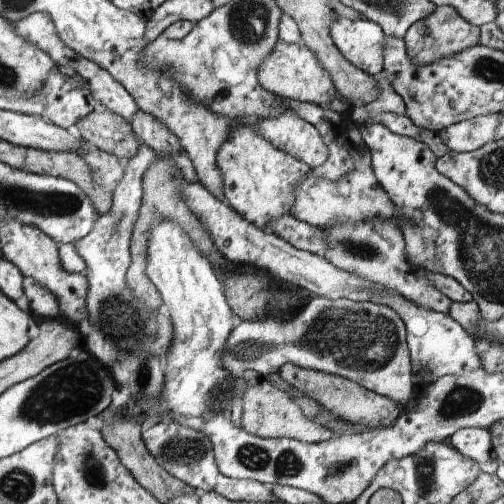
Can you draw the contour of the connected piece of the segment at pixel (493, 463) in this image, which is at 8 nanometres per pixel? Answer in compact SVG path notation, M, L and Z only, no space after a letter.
M461 428L451 434L450 440L454 448L467 457L473 458L480 465L482 473L497 472L502 461L495 453L489 429Z

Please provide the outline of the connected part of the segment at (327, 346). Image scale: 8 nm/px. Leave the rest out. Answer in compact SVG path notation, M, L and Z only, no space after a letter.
M314 296L308 304L297 309L289 318L268 317L240 321L229 338L224 354L222 358L224 369L228 369L237 380L248 369L263 376L269 376L278 372L278 368L285 362L292 362L293 365L302 367L304 370L312 369L347 378L372 392L390 398L396 404L413 403L411 378L414 368L408 350L404 321L393 308L374 300L359 302L352 301L347 296L334 300Z

